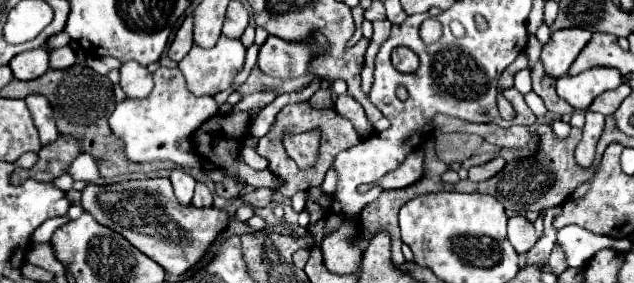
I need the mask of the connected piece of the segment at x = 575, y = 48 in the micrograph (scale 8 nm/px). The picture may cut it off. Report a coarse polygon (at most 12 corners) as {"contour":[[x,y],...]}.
{"contour":[[554,31],[542,47],[546,75],[562,77],[592,33]]}

